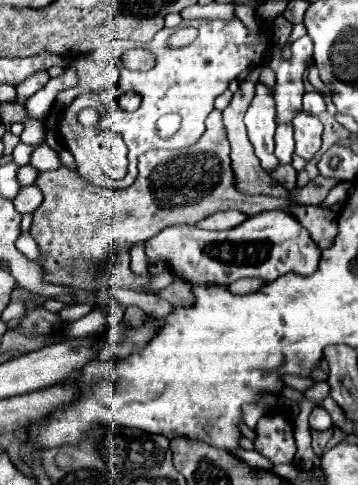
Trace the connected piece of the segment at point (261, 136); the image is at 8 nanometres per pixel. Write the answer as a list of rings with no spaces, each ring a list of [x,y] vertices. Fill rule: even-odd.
[[[258,82],[252,106],[246,112],[244,122],[248,128],[248,138],[260,160],[260,166],[266,172],[276,170],[276,166],[280,164],[274,154],[274,130],[276,130],[274,118],[276,118],[276,112],[274,112],[272,92]]]

